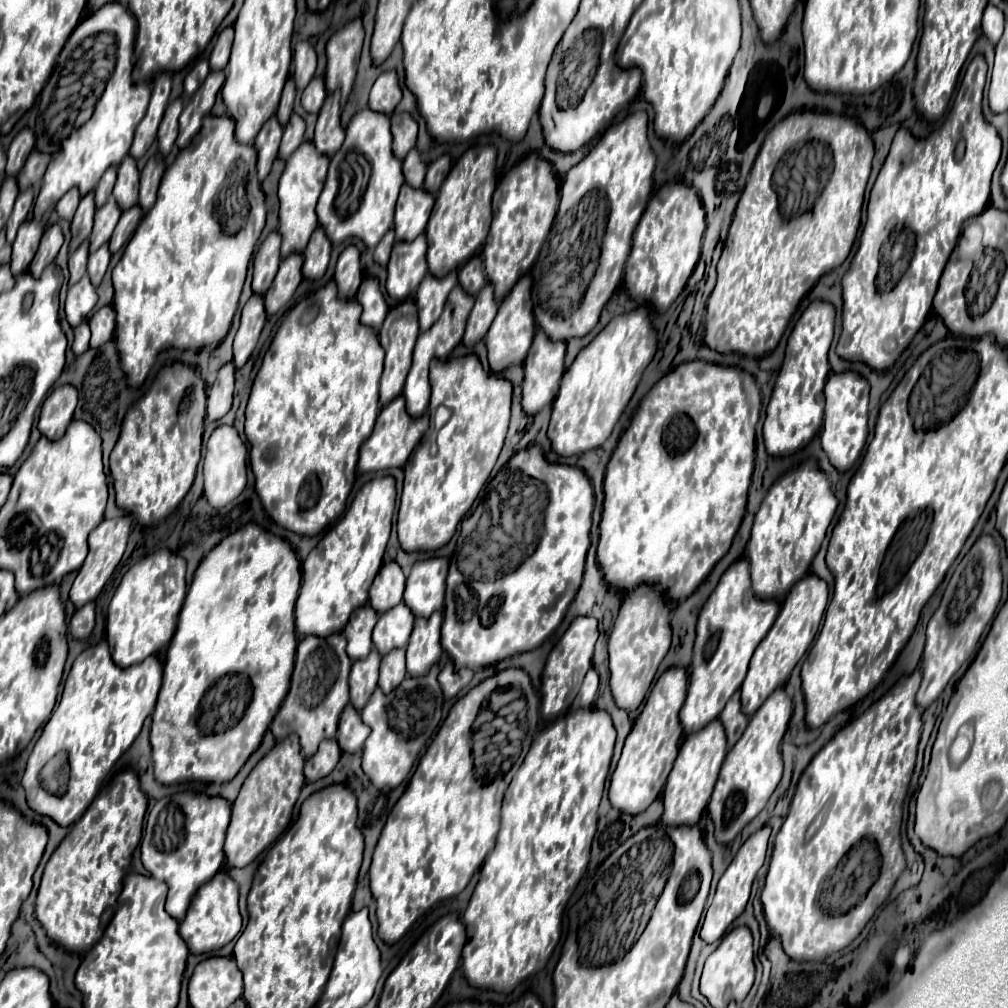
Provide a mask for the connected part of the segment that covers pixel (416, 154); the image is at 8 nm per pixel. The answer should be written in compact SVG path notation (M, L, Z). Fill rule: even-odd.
M414 147L412 151L408 151L406 159L404 159L404 177L406 183L412 187L422 187L424 185L424 177L426 177L426 165L420 157L420 151Z

